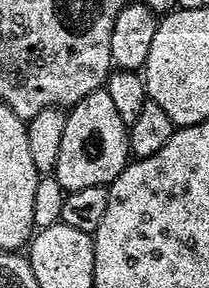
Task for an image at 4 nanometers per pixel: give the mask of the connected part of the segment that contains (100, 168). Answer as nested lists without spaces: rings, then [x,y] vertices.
[[[105,89],[89,93],[89,97],[70,108],[65,133],[61,136],[61,153],[57,153],[57,165],[53,172],[64,192],[89,189],[89,185],[107,187],[111,184],[129,162],[127,129],[128,124],[121,121]]]

